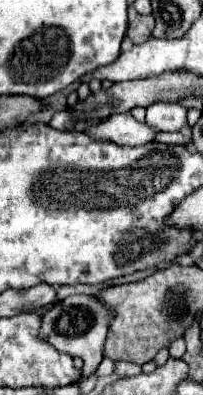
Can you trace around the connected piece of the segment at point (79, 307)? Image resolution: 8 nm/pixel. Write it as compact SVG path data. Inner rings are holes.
M71 295L71 297L65 297L63 301L55 303L41 315L39 337L43 337L49 345L53 345L55 349L59 349L63 353L79 355L85 361L85 365L81 369L81 373L83 373L81 379L87 379L89 375L93 375L97 371L99 363L103 361L103 345L105 345L105 337L107 337L109 317L111 317L109 309L103 307L103 303L99 303L95 297Z

